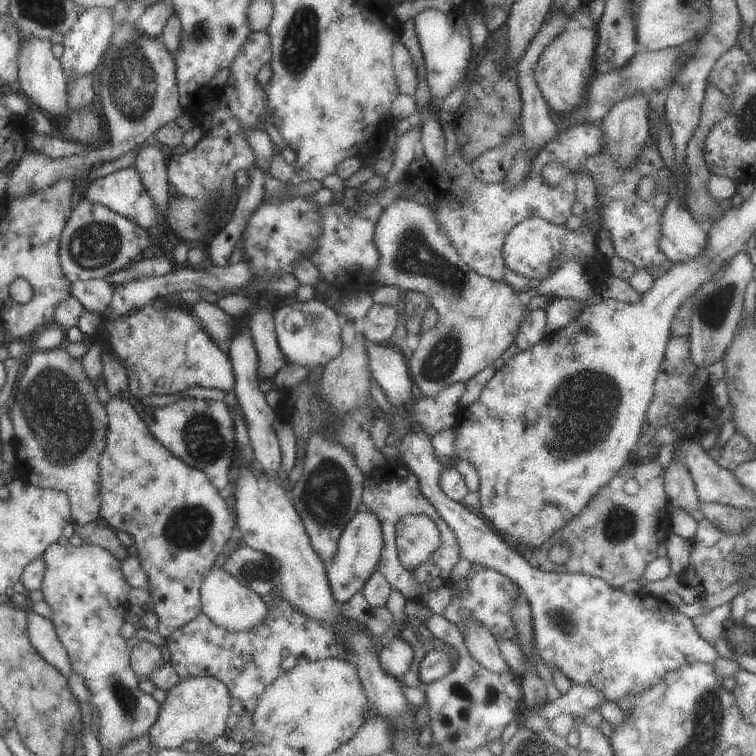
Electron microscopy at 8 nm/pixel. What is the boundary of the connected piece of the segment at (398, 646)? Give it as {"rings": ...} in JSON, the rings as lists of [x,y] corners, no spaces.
{"rings":[[[398,636],[393,637],[377,654],[381,671],[396,679],[399,679],[413,662],[411,648]]]}

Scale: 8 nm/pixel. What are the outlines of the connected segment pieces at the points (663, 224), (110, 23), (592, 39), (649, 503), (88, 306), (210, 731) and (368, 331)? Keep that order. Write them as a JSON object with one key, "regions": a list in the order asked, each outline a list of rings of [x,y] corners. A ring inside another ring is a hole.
{"regions":[[[[669,197],[659,219],[656,247],[673,263],[694,257],[706,239],[706,226],[697,224],[683,204],[677,197]]],[[[86,7],[85,11],[79,15],[71,28],[63,35],[62,55],[58,58],[66,79],[75,76],[91,74],[92,70],[98,66],[101,54],[107,48],[107,41],[115,27],[115,20],[112,19],[109,7]]],[[[580,27],[563,30],[539,53],[533,67],[535,84],[550,110],[559,115],[573,111],[582,103],[590,80],[592,56],[596,45],[596,31]]],[[[654,460],[621,466],[565,526],[551,536],[550,541],[538,549],[517,549],[517,552],[529,566],[546,573],[572,572],[597,576],[616,589],[629,581],[636,582],[647,564],[658,557],[657,547],[670,533],[663,473]],[[563,540],[568,543],[570,555],[564,563],[555,564],[549,561],[547,549],[550,544]]],[[[104,278],[89,279],[72,282],[69,292],[85,311],[103,314],[110,301],[112,288]]],[[[189,677],[180,680],[173,689],[166,692],[157,720],[146,732],[150,748],[155,751],[174,749],[192,740],[198,740],[199,744],[209,744],[224,734],[229,705],[228,690],[216,678]]],[[[373,303],[361,318],[361,332],[365,339],[375,344],[387,342],[395,331],[397,311],[395,307]]]]}

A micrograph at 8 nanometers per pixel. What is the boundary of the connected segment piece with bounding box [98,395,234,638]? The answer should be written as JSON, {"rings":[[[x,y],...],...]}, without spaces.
{"rings":[[[110,395],[106,412],[104,445],[98,456],[98,514],[115,531],[126,532],[135,546],[136,559],[147,579],[146,590],[157,616],[157,634],[168,637],[200,613],[200,582],[213,566],[234,527],[234,517],[224,499],[203,472],[173,456],[150,435],[131,407],[130,398]]]}

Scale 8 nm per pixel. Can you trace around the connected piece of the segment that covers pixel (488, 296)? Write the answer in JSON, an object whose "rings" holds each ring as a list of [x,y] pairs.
{"rings":[[[397,195],[378,216],[372,239],[378,254],[377,266],[370,274],[372,280],[358,291],[371,293],[385,285],[393,285],[404,293],[415,291],[430,298],[430,304],[437,313],[436,323],[429,330],[418,332],[417,347],[407,360],[407,370],[417,394],[430,397],[450,384],[464,383],[476,372],[489,366],[512,344],[514,332],[527,314],[524,295],[513,292],[508,284],[492,281],[467,268],[453,245],[450,245],[447,235],[440,229],[429,205],[418,203],[405,195]]]}

